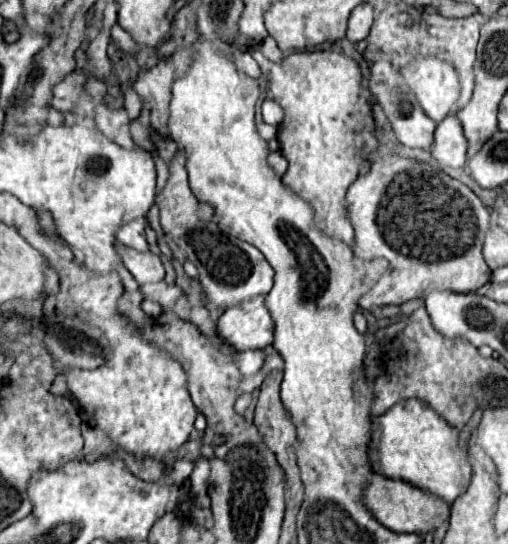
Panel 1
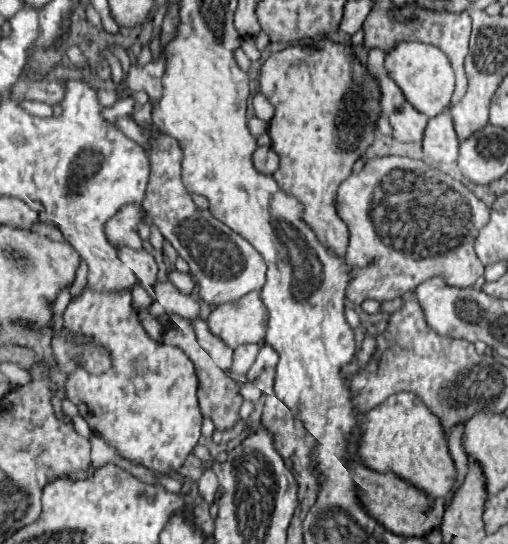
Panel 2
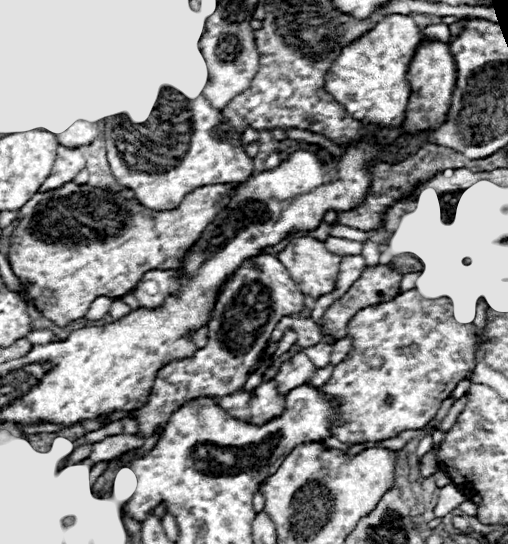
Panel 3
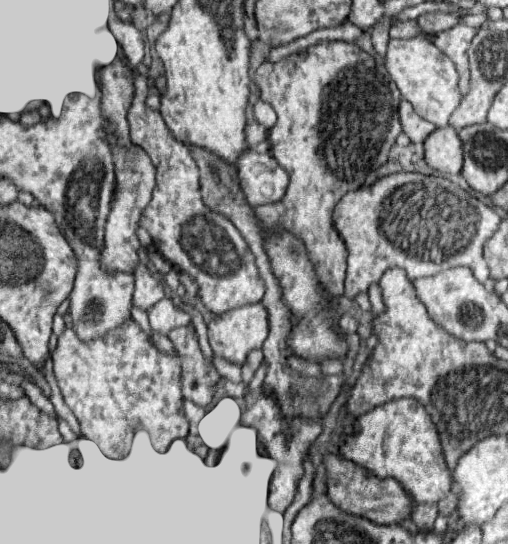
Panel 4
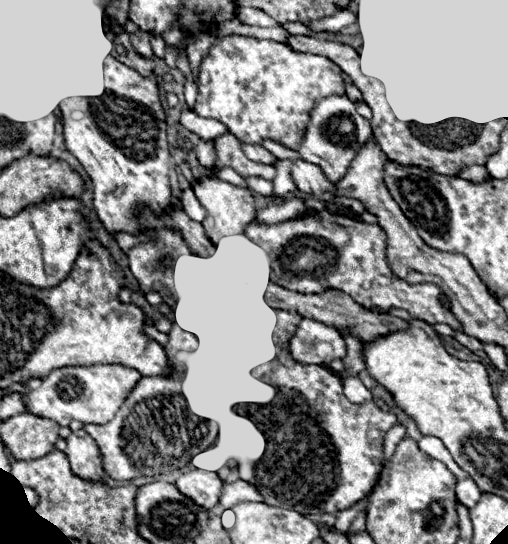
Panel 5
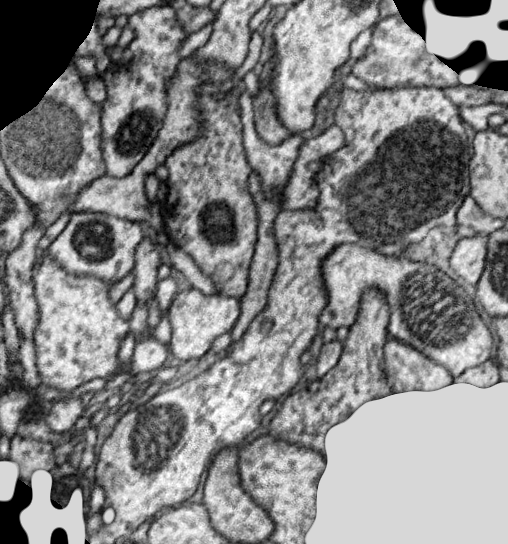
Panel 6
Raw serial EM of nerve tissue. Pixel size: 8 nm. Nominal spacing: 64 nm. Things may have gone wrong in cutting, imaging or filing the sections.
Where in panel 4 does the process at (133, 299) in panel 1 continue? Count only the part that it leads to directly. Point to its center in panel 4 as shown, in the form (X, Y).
(162, 342)

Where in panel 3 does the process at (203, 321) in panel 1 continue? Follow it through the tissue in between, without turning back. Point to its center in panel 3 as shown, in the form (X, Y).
(309, 333)

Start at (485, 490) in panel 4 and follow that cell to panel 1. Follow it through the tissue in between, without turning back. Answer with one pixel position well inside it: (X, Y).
(502, 434)

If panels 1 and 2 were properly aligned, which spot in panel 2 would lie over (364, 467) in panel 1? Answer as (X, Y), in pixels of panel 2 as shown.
(357, 462)

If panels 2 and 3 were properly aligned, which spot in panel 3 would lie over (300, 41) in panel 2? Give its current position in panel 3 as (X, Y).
(23, 291)

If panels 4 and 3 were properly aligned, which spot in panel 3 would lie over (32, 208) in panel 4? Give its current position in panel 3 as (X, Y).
(261, 503)

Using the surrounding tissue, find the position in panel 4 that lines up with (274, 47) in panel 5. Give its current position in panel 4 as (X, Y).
(84, 421)

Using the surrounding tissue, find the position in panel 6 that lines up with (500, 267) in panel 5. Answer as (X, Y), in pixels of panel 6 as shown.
(173, 40)

